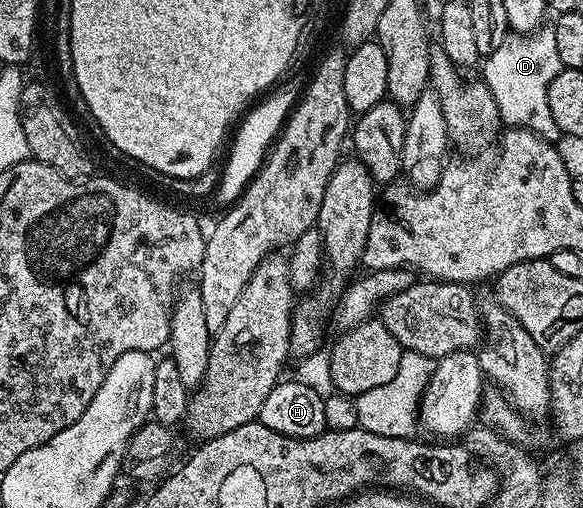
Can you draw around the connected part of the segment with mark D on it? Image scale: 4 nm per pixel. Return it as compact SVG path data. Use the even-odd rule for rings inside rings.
M544 25L532 34L507 38L490 57L483 60L483 67L482 80L492 91L503 126L530 130L551 143L560 140L562 134L552 119L552 111L547 103L547 88L563 68L557 54L553 26Z

